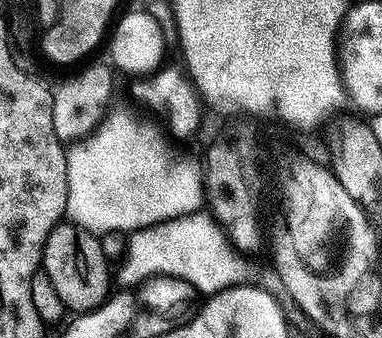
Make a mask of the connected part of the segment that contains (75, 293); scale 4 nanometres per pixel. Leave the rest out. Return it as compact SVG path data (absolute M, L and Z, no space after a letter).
M73 222L60 223L48 234L48 242L44 242L41 271L48 274L48 282L52 282L60 302L64 302L66 309L74 314L99 308L107 302L112 292L112 264L104 254L101 239Z

